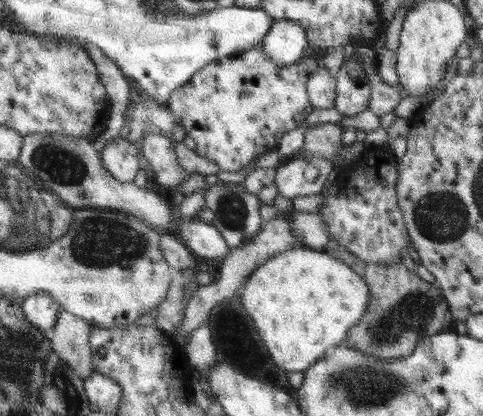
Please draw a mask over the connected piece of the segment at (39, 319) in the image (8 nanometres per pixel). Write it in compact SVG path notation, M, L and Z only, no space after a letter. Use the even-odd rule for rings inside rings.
M38 291L24 298L23 311L26 321L49 333L55 326L56 319L59 319L62 307L52 298L52 294Z

